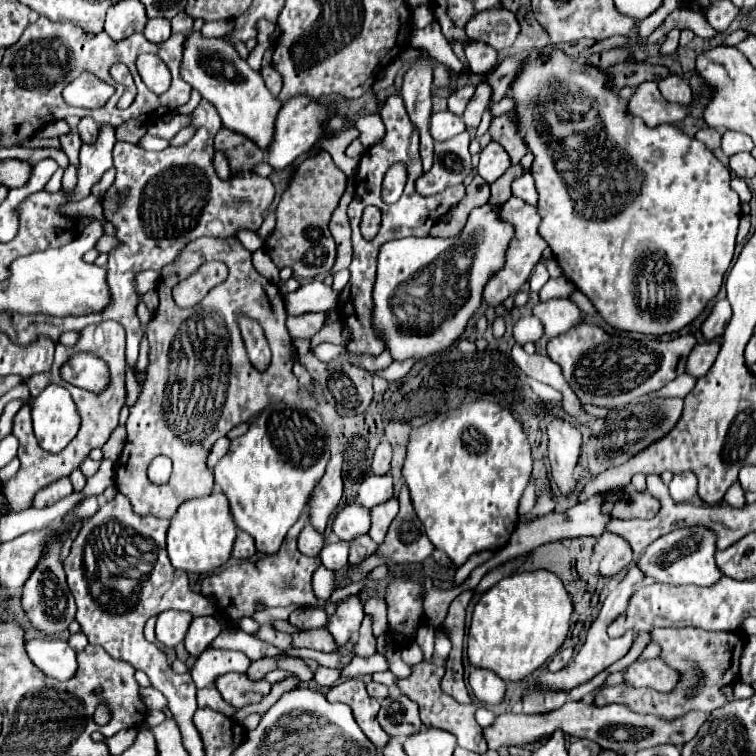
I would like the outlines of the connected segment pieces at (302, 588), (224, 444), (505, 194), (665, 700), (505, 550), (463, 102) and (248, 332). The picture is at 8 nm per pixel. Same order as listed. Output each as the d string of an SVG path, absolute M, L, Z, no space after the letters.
M303 513L299 517L299 521L289 529L289 533L277 553L267 555L259 561L235 563L235 565L221 569L221 573L207 575L201 583L201 593L217 597L219 613L227 615L227 619L233 623L237 623L243 615L253 615L257 601L265 603L267 607L287 607L291 603L297 603L303 607L321 605L323 601L319 601L311 589L311 575L319 567L319 559L307 557L297 551L297 537L305 525L307 525L307 513Z
M221 437L219 441L215 441L215 445L213 445L213 449L211 449L209 457L207 457L207 467L209 467L212 473L215 465L217 465L217 461L227 453L227 449L229 449L229 439Z
M515 165L511 167L501 179L497 179L493 185L491 185L491 197L489 197L489 203L491 205L503 205L509 197L511 197L511 183L517 175L523 175L521 167Z
M655 629L653 643L661 645L661 659L679 671L681 678L677 687L671 692L657 693L653 689L629 689L627 685L615 685L599 691L595 703L623 703L637 713L653 713L659 717L681 717L691 709L713 711L725 705L725 695L721 693L723 685L729 685L739 679L739 657L743 653L743 637L733 631L709 633L703 629Z
M595 495L589 501L567 509L565 513L549 513L545 517L539 517L539 519L531 521L531 523L519 523L517 529L513 531L509 543L505 547L498 549L487 563L483 563L483 565L479 565L479 567L473 569L473 573L467 577L467 587L475 589L475 585L483 579L483 575L487 571L491 571L507 561L523 555L523 553L529 553L529 551L533 551L535 547L539 547L539 545L543 545L547 541L555 541L555 539L563 539L563 537L571 539L571 537L583 537L583 535L601 537L601 533L605 533L605 523L609 523L609 521L611 521L611 517L601 515L601 495Z
M473 83L459 87L453 95L449 95L449 99L447 99L447 109L449 109L451 113L455 113L455 115L463 115L463 111L465 111L469 99L473 97L473 93L475 93L475 85L473 85Z
M241 317L239 327L241 327L241 335L251 363L255 367L267 367L271 360L271 350L261 325L253 319Z

